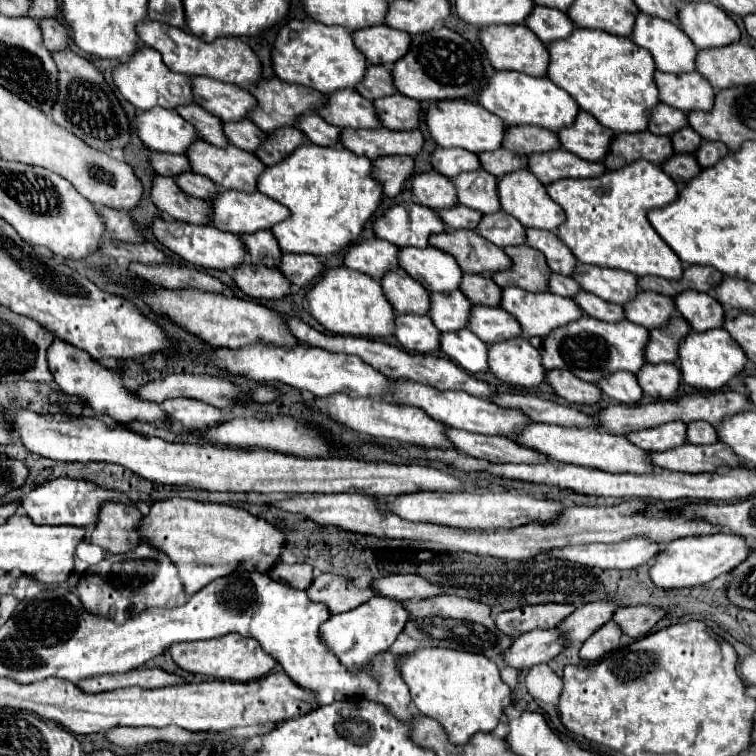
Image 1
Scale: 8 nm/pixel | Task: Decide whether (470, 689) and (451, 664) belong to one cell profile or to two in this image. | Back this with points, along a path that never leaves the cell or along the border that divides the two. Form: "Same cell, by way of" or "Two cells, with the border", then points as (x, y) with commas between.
Same cell, by way of (464, 677)

